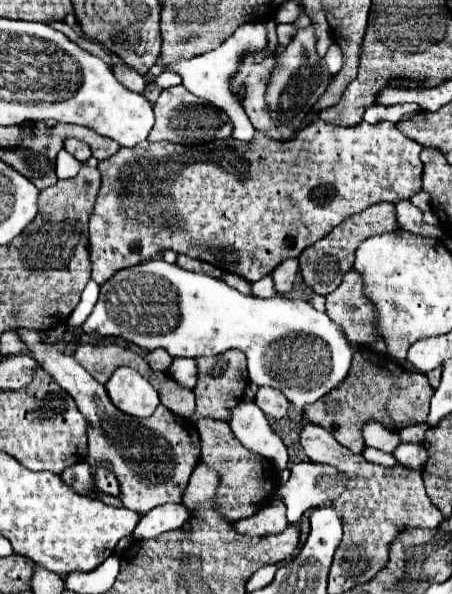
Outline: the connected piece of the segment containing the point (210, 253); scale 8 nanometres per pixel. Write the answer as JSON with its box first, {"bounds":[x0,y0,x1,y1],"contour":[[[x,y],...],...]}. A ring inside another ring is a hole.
{"bounds":[90,120,422,284],"contour":[[[316,120],[290,142],[272,142],[260,136],[260,132],[256,132],[256,140],[260,144],[240,144],[240,140],[226,138],[204,144],[202,150],[144,140],[134,148],[120,148],[114,156],[102,160],[98,164],[102,186],[90,216],[92,280],[104,284],[118,270],[152,260],[164,250],[174,250],[256,282],[268,276],[280,262],[298,258],[304,248],[322,240],[348,216],[378,202],[396,204],[398,200],[408,200],[422,190],[422,146],[406,138],[390,122],[376,126],[360,122],[352,128],[342,128]]]}

